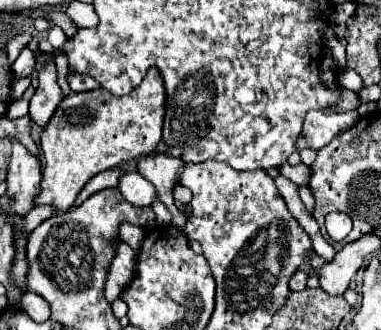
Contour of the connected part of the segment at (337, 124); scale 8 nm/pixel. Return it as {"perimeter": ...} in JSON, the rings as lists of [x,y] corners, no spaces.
{"perimeter":[[[310,111],[304,121],[302,135],[298,139],[298,147],[310,147],[310,149],[322,149],[342,133],[344,129],[350,129],[358,119],[358,111],[344,111],[344,113],[322,113],[322,111]]]}

